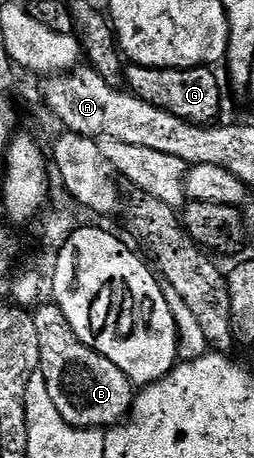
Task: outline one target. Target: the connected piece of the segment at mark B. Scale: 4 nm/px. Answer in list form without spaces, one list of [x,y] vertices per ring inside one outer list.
[[[42,305],[33,313],[39,344],[39,367],[49,397],[57,411],[61,411],[61,419],[78,429],[106,430],[120,424],[130,414],[135,399],[136,390],[131,381],[117,363],[109,363],[105,355],[77,339],[73,327],[69,327],[69,319],[65,319],[58,305]]]

